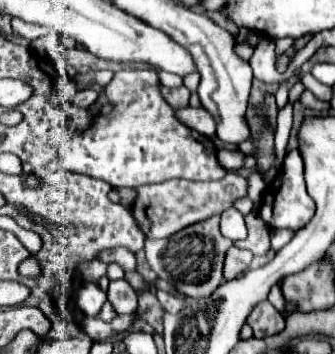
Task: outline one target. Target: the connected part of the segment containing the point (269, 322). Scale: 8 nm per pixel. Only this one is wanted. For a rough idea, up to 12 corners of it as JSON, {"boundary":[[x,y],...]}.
{"boundary":[[269,300],[257,304],[247,322],[255,338],[279,334],[283,316]]}

